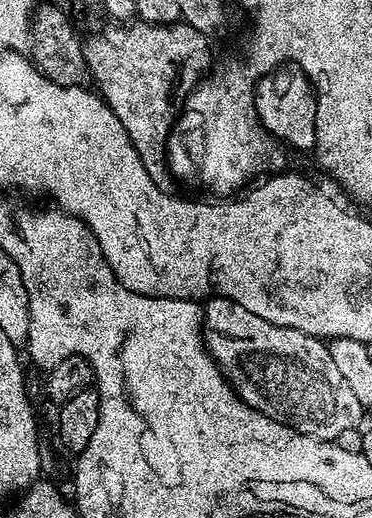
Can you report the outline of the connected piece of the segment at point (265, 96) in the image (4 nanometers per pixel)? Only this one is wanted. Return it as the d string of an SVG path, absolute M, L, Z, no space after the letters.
M289 69L266 72L256 80L255 113L262 126L281 143L308 152L314 150L316 143L318 99L308 77L298 69Z

